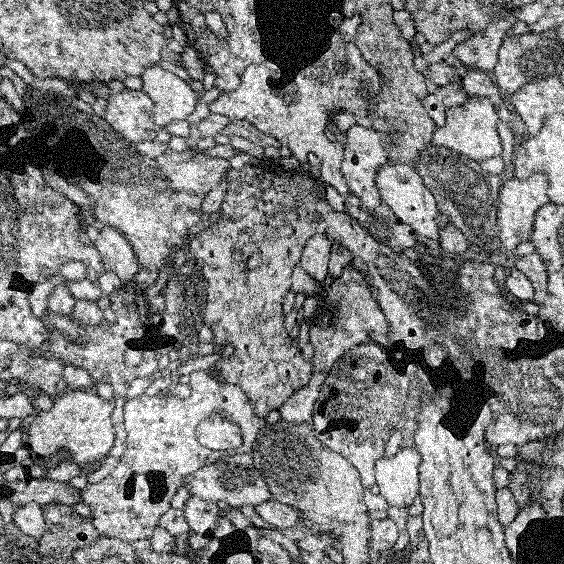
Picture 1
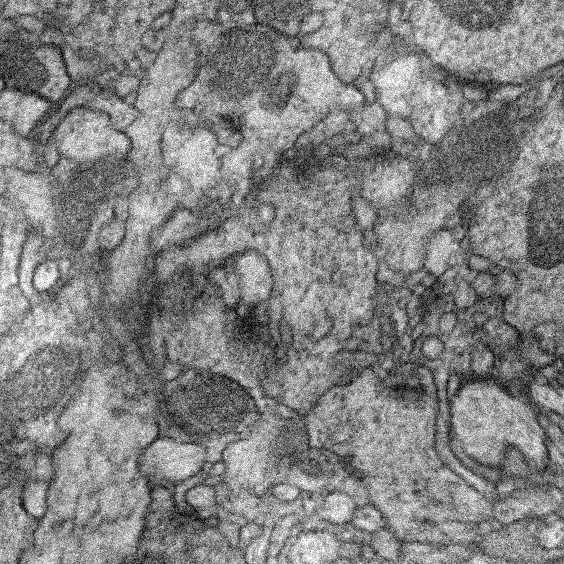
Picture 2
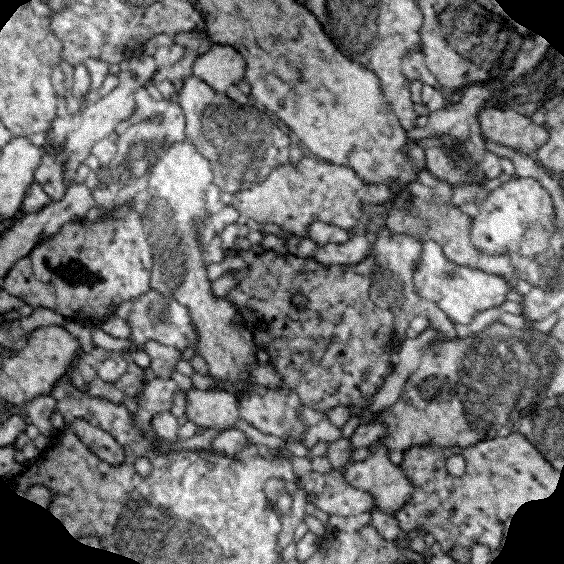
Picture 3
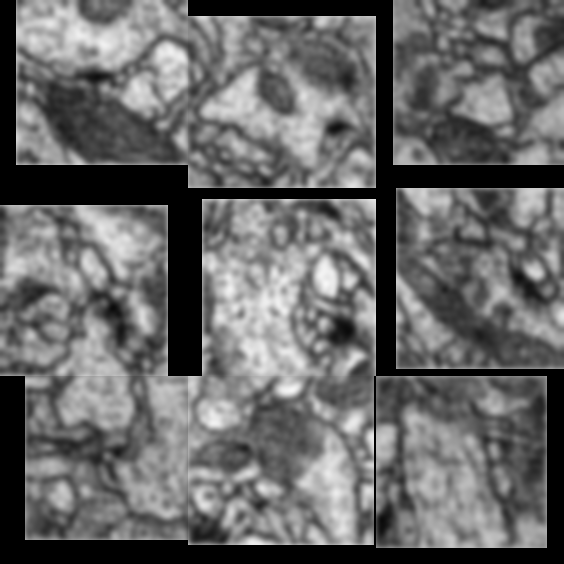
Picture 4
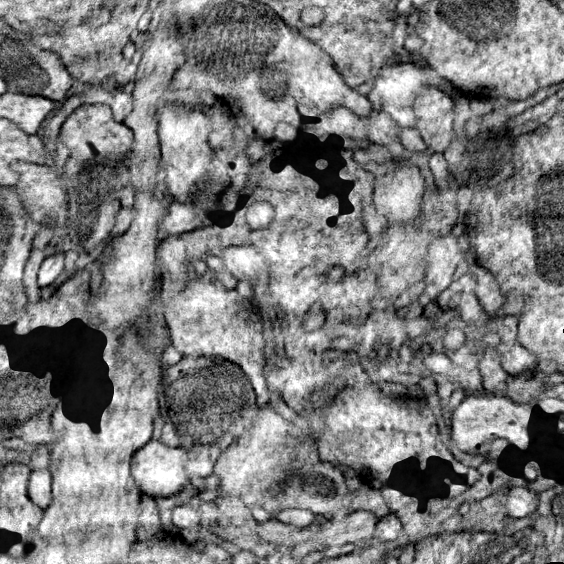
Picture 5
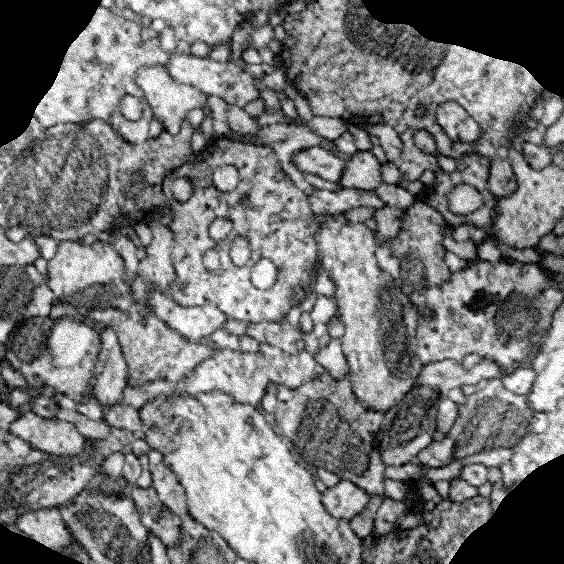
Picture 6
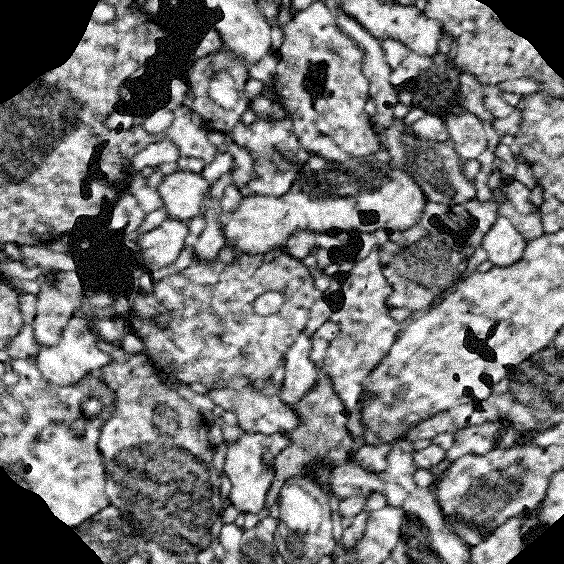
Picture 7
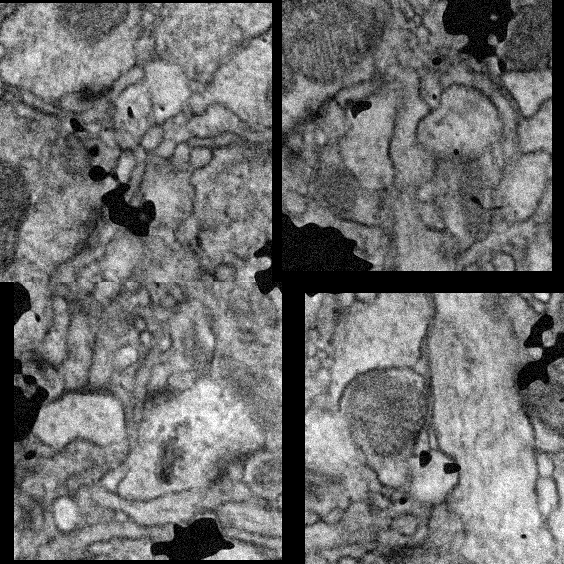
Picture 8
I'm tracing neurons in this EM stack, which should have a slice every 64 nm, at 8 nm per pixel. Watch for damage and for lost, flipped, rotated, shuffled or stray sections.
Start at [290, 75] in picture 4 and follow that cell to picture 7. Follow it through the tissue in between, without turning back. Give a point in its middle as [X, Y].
[162, 476]

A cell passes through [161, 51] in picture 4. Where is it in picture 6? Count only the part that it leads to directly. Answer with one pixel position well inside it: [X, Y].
[170, 102]

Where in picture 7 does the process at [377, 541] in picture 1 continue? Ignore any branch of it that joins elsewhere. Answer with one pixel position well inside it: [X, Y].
[519, 193]

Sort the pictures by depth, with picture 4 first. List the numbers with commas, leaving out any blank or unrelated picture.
4, 1, 2, 5, 8, 3, 7, 6

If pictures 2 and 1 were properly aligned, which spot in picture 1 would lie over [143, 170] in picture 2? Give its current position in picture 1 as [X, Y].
[419, 168]

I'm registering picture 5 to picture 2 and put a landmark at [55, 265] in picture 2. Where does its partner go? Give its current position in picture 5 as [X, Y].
[62, 257]

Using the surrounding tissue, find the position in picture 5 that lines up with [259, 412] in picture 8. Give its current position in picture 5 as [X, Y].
[323, 423]

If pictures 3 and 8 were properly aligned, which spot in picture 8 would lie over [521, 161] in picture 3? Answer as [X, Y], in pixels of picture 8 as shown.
[512, 157]

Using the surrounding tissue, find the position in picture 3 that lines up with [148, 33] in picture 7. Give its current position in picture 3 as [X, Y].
[59, 449]

